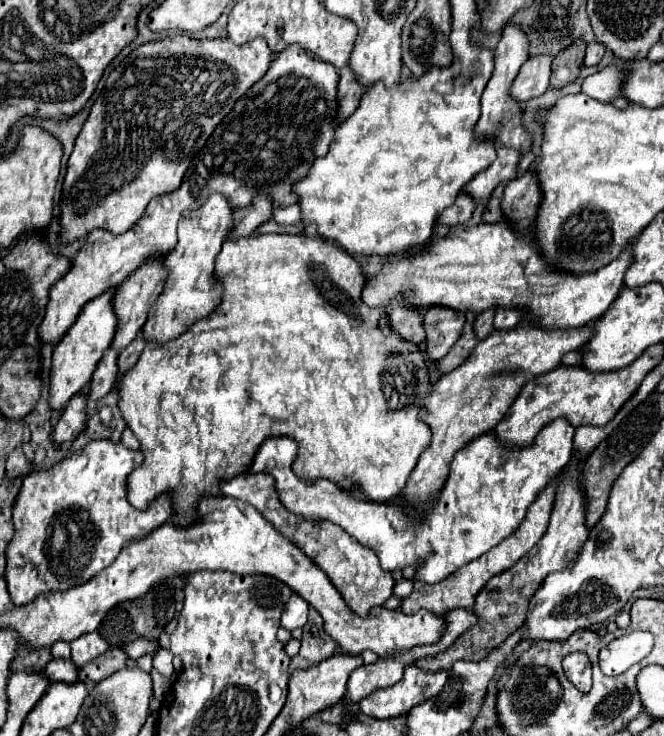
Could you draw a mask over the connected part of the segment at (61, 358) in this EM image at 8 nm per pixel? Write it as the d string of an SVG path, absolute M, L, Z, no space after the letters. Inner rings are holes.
M111 288L109 292L103 292L101 296L91 300L79 314L77 322L67 330L67 334L55 346L49 398L51 398L51 408L57 412L65 408L65 404L69 402L71 396L75 396L81 388L85 388L89 384L101 356L111 346L111 340L115 338L117 316L115 316L115 308L113 308L113 294L115 294L115 288Z

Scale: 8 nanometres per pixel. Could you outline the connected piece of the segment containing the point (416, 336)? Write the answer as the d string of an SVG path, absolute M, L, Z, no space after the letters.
M403 304L387 306L387 314L391 318L391 326L401 334L401 338L411 342L423 342L425 340L425 328L423 328L423 314L411 312L411 308L403 308Z

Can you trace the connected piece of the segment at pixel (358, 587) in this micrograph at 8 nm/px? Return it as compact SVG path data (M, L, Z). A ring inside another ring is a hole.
M241 474L231 480L221 480L219 488L225 496L245 500L247 504L255 506L255 510L267 522L271 522L289 542L293 542L297 548L301 548L329 576L333 586L339 590L339 594L343 596L343 600L349 604L349 608L355 614L367 616L367 612L371 612L371 608L383 606L393 596L395 580L389 572L381 570L375 552L361 546L357 540L351 540L351 536L347 536L347 532L343 532L341 528L335 528L335 524L305 522L305 520L297 518L295 514L291 514L279 500L279 494L275 492L275 480L271 476Z

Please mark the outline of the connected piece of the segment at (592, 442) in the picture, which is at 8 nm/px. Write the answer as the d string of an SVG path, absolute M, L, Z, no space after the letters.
M609 424L605 426L605 430L595 428L595 426L579 426L575 431L575 448L581 454L589 454L609 432L611 432Z

